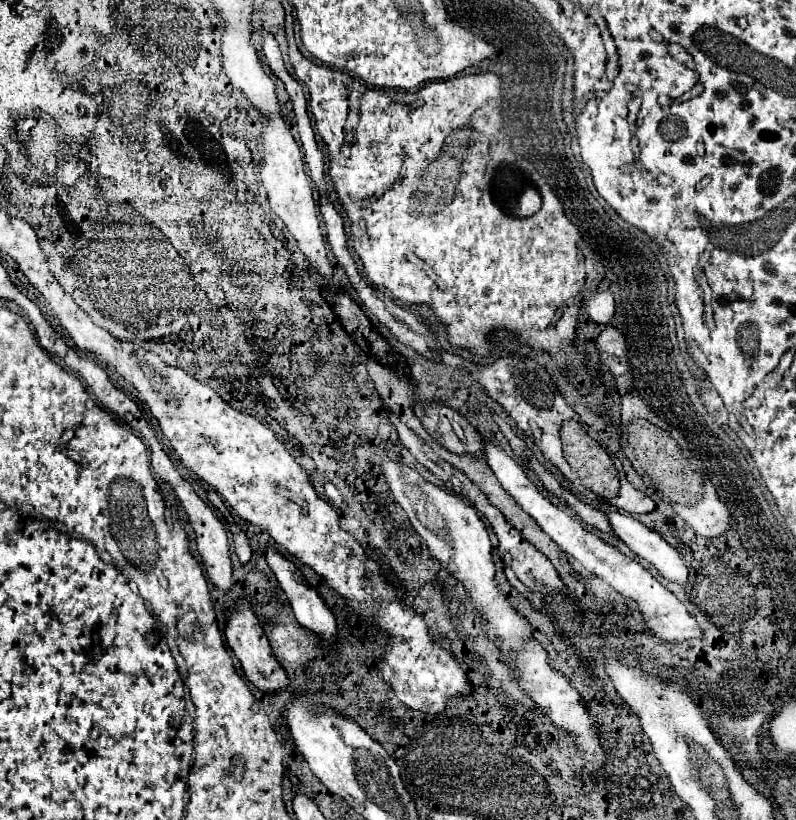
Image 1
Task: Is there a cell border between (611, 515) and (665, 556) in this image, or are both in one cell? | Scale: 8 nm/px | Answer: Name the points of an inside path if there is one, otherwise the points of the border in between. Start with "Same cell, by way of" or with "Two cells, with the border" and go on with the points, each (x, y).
Same cell, by way of (640, 537)

